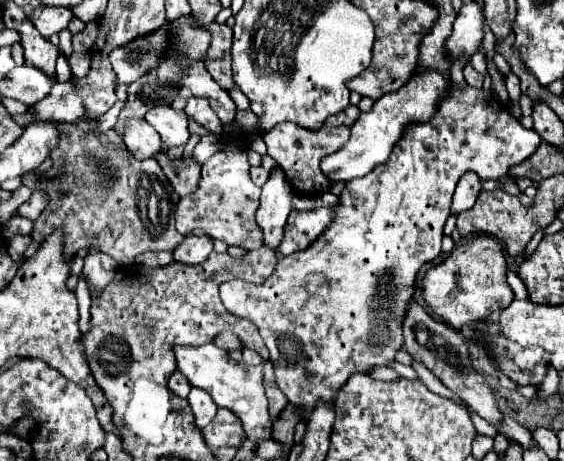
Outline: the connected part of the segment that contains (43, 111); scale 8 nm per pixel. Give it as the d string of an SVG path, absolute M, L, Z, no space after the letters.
M73 81L53 85L51 93L39 101L39 105L31 107L39 121L59 121L59 123L75 123L83 117L83 103L77 95L77 85Z

